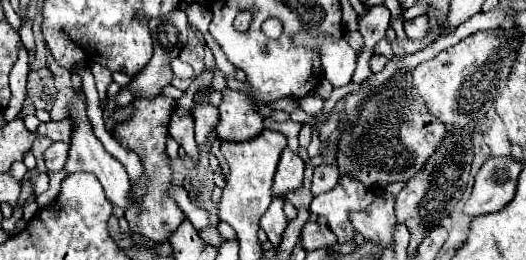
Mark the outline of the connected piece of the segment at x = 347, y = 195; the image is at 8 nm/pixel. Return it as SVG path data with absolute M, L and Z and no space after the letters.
M340 178L340 182L324 194L318 194L310 210L318 216L326 216L328 228L336 234L340 244L354 242L354 228L350 226L350 210L366 210L370 206L370 198L374 198L374 190L366 190L354 178Z

